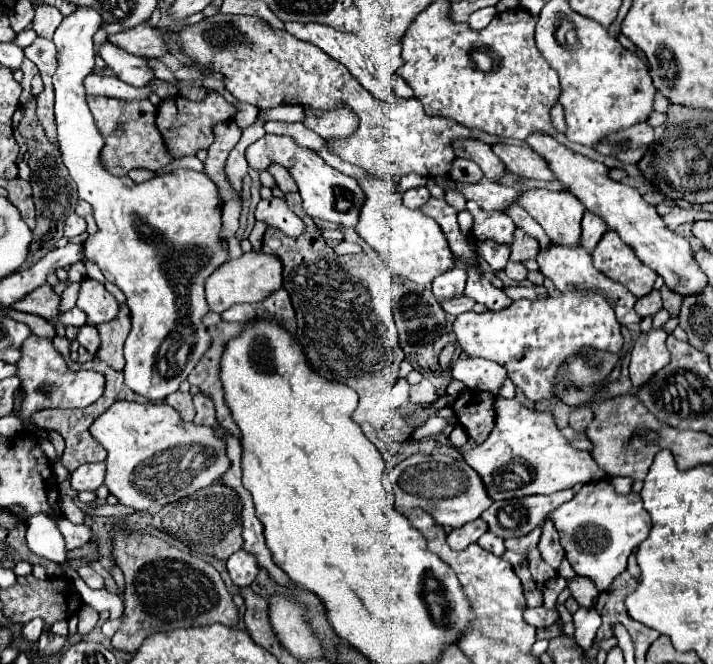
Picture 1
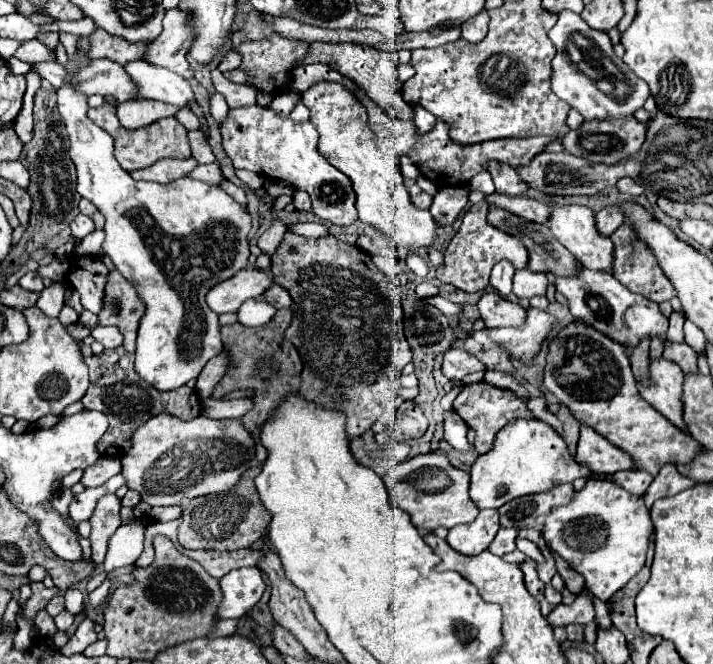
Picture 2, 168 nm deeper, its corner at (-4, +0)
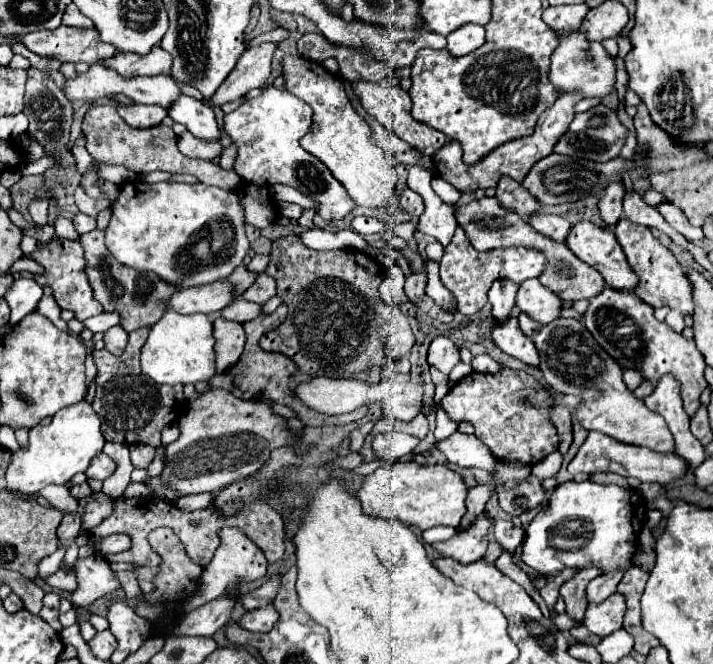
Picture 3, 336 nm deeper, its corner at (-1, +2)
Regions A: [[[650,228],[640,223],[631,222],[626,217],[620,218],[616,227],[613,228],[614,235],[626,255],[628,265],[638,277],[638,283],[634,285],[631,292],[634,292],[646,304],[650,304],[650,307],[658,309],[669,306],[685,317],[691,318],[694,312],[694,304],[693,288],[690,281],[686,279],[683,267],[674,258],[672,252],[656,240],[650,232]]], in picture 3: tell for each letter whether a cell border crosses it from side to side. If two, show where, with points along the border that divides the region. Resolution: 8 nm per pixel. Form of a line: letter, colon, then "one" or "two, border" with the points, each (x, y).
A: one

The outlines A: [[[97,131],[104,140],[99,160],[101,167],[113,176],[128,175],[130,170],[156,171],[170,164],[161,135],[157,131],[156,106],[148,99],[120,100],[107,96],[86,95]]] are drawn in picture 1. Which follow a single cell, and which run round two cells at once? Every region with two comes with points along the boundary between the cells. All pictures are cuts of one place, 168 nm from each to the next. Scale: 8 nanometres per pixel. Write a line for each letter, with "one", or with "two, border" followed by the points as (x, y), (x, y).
A: one

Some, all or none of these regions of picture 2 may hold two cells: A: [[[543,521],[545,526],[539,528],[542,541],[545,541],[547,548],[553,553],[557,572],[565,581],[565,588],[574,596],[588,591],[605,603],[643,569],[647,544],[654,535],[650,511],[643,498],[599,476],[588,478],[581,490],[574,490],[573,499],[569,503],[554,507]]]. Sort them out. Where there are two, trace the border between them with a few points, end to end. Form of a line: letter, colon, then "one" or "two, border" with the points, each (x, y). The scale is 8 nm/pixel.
A: two, border (553, 553), (555, 552), (562, 557), (584, 579), (584, 588), (586, 590)

